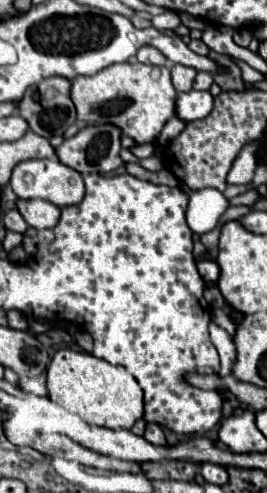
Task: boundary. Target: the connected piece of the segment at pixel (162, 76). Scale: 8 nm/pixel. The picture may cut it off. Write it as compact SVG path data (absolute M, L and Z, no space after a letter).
M122 62L112 64L110 68L104 68L102 72L94 76L78 76L72 80L72 100L78 108L78 118L88 124L118 124L122 128L122 134L128 134L138 144L146 144L154 140L164 124L174 116L174 86L170 82L170 68L168 66L150 66L140 62Z

